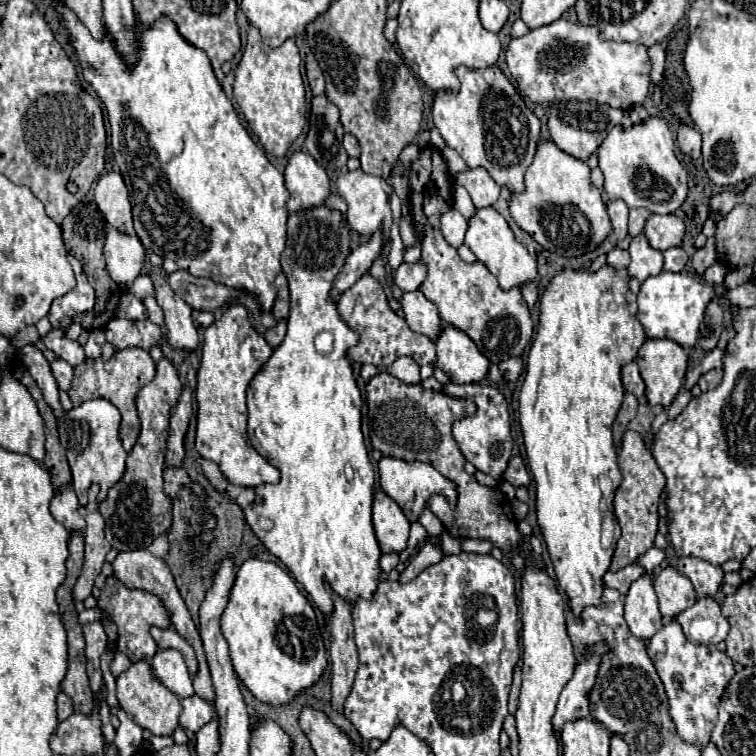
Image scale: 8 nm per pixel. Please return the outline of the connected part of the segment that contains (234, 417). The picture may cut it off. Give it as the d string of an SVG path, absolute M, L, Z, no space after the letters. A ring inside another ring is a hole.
M244 304L228 306L206 330L202 342L202 356L198 368L198 426L196 450L202 458L218 464L230 484L256 488L266 482L280 480L280 470L266 462L246 438L246 390L252 376L260 370L264 360L272 354L272 346L256 332L248 320Z

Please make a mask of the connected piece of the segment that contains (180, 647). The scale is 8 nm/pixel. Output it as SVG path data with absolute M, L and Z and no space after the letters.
M152 628L152 638L156 640L158 648L176 648L178 652L182 652L184 660L186 660L186 666L188 666L188 672L194 676L198 672L198 660L196 660L196 654L192 650L192 646L174 630L174 628L168 628L168 630L160 630L160 628Z

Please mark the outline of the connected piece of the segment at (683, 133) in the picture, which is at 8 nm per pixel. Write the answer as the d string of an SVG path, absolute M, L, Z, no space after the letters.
M680 126L678 128L678 146L684 154L692 156L694 160L700 158L700 146L702 146L702 138L700 138L700 132L692 126Z

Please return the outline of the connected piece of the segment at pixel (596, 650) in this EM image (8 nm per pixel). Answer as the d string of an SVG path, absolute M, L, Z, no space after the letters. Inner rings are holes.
M598 644L592 648L592 656L578 664L574 670L572 680L564 686L558 706L556 706L556 714L552 716L552 730L558 734L560 728L564 726L564 722L568 720L578 720L578 718L586 718L590 714L590 706L588 706L588 692L596 680L596 668L600 664L600 656L608 650L606 644Z

